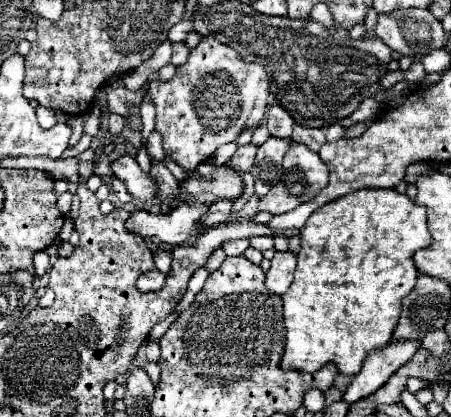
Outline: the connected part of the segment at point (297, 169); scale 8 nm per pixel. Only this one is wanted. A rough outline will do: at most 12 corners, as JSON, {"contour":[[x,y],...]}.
{"contour":[[290,141],[282,163],[286,183],[258,203],[272,215],[288,213],[328,185],[318,153]]}

